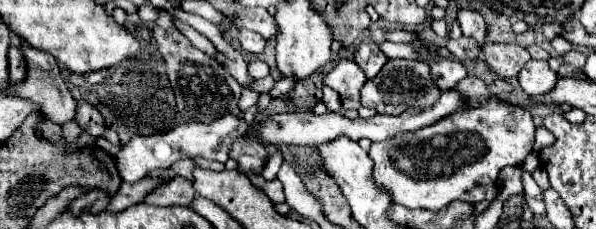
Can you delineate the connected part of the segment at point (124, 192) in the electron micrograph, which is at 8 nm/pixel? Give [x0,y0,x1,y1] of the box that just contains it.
[104,178,160,212]

